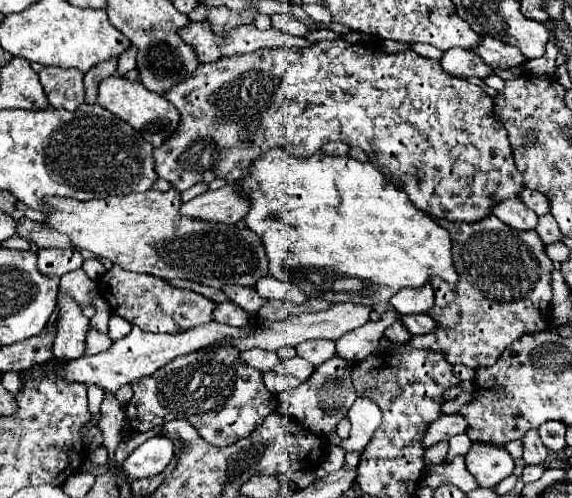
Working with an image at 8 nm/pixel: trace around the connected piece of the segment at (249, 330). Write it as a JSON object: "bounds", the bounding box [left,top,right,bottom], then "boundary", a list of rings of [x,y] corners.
{"bounds":[48,321,266,393],"boundary":[[[210,321],[206,325],[200,327],[190,327],[186,331],[180,333],[146,333],[140,327],[132,327],[132,331],[122,337],[120,341],[112,343],[112,347],[108,351],[102,351],[98,355],[84,355],[80,359],[74,359],[70,363],[56,363],[56,365],[48,365],[48,369],[58,369],[58,373],[64,379],[74,379],[78,383],[94,383],[98,387],[102,387],[106,393],[116,393],[122,385],[132,383],[134,379],[152,375],[156,369],[164,367],[168,361],[176,359],[178,355],[186,355],[190,351],[198,351],[204,347],[212,347],[224,339],[242,339],[242,337],[250,337],[252,333],[256,333],[262,325],[266,323],[248,323],[246,327],[232,327],[232,325],[222,325],[218,321]]]}

